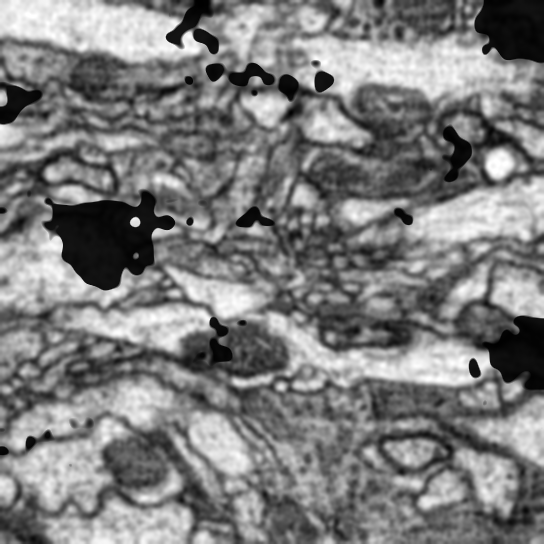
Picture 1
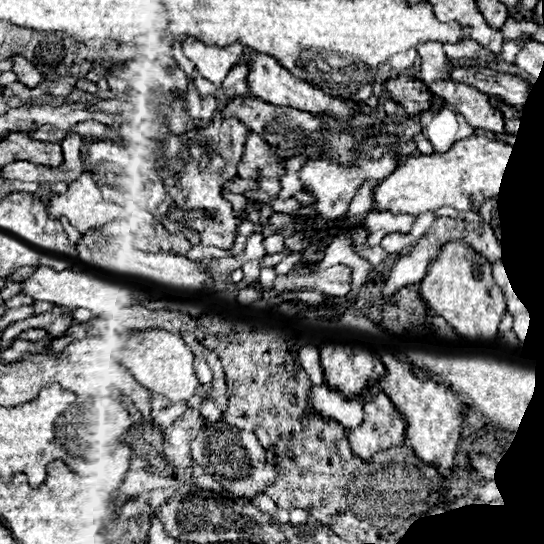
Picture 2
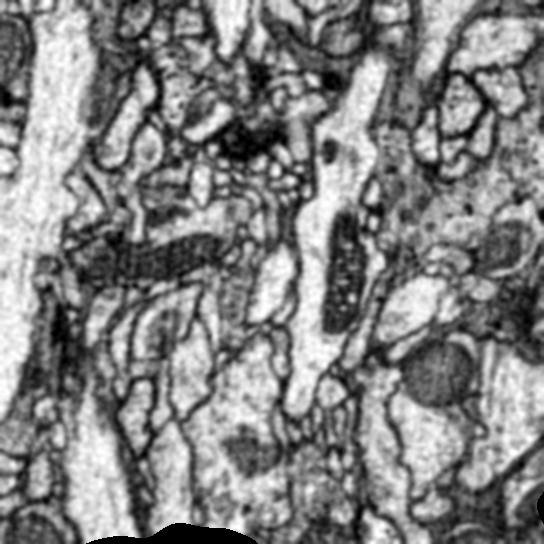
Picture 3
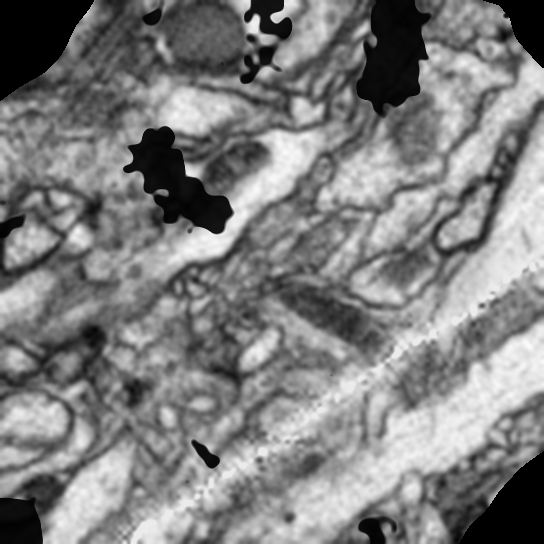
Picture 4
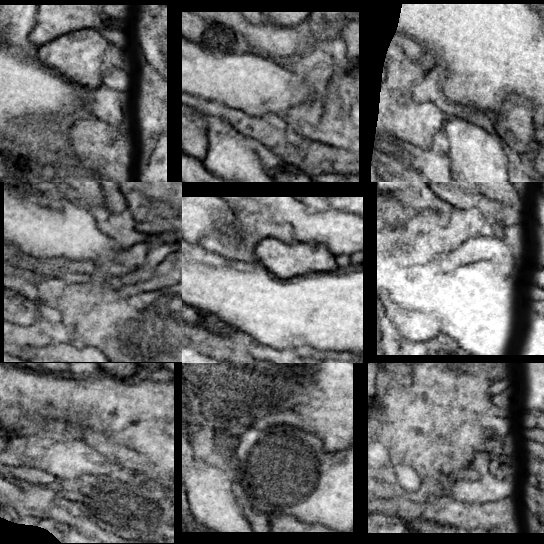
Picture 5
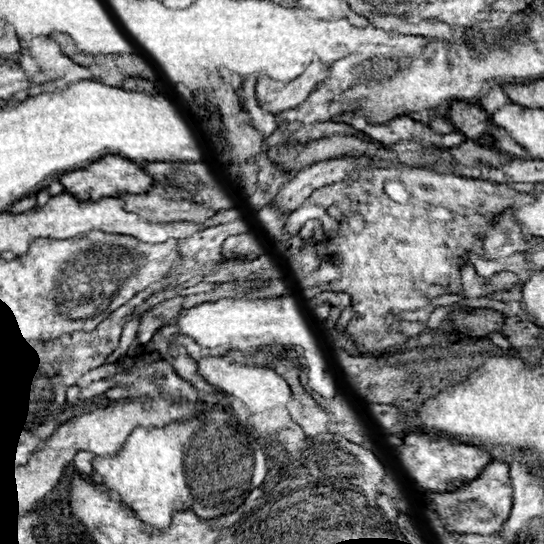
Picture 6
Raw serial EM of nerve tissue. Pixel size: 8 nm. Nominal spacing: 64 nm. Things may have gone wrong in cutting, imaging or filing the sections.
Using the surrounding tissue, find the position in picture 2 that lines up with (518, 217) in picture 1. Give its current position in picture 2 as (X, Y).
(457, 184)

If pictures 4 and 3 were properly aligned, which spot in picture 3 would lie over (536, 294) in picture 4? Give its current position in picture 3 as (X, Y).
(39, 395)

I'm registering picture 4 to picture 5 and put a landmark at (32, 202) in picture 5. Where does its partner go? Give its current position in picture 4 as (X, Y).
(237, 165)

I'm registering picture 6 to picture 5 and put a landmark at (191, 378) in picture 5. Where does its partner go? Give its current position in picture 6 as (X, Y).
(328, 491)

